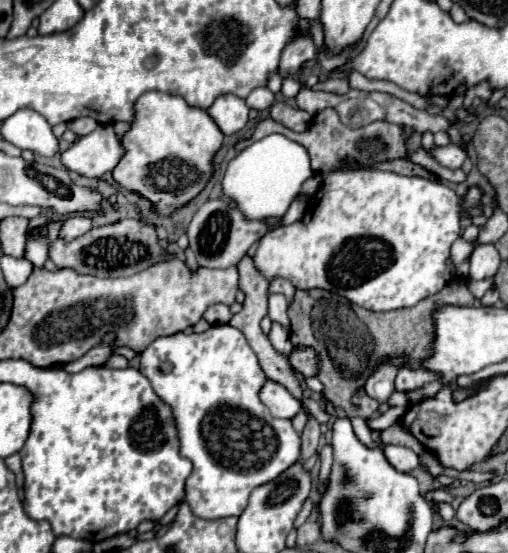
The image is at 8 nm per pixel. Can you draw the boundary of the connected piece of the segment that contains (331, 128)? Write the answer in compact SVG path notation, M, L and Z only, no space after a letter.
M326 108L324 112L318 112L310 124L308 130L304 132L292 132L290 128L286 128L284 124L268 118L268 120L262 120L258 126L256 126L256 132L254 136L268 136L268 134L284 134L288 136L290 140L296 140L298 144L302 144L308 154L310 154L310 160L312 160L312 168L314 172L332 172L336 168L342 166L342 158L344 156L352 156L362 168L370 168L374 164L382 164L382 162L390 162L390 160L396 160L396 158L406 158L408 156L408 148L406 148L406 140L408 136L404 134L402 126L398 124L388 124L388 122L372 122L368 126L362 126L362 128L348 128L340 122L338 118L338 112L334 108Z

